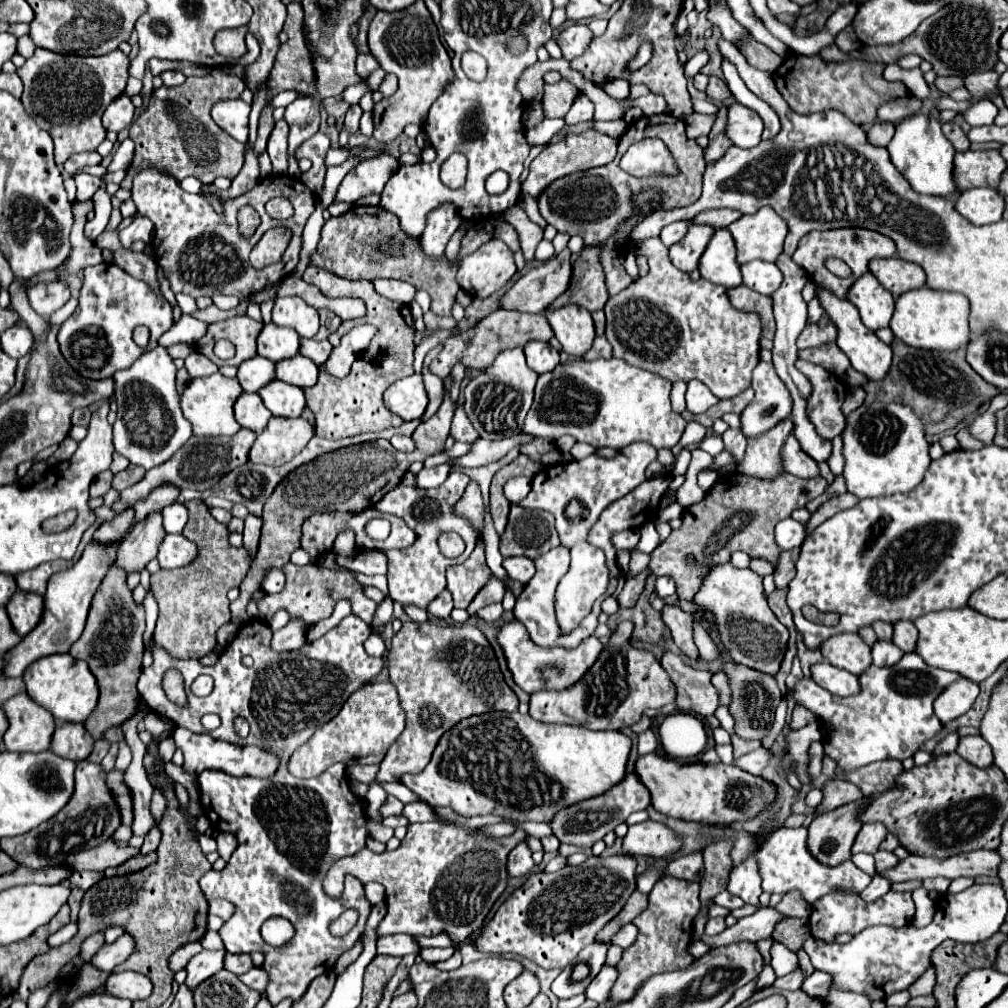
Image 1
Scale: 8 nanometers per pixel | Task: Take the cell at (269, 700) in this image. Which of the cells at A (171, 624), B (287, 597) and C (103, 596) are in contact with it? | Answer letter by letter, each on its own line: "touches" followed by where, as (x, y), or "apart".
A: touches (170, 653)
B: touches (360, 618)
C: touches (138, 689)

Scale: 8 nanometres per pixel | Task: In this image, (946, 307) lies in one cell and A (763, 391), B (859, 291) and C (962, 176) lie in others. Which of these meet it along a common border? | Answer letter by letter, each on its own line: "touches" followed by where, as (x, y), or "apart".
A: apart
B: touches (893, 311)
C: apart

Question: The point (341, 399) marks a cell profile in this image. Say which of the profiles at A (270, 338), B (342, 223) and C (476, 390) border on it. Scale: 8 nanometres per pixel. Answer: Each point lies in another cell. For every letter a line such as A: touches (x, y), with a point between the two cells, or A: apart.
A: apart
B: touches (340, 276)
C: apart

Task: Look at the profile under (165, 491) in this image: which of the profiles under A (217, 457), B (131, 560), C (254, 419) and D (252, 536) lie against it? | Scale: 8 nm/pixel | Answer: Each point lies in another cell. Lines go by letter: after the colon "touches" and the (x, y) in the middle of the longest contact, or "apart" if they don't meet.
A: touches (157, 486)
B: touches (146, 519)
C: apart
D: apart

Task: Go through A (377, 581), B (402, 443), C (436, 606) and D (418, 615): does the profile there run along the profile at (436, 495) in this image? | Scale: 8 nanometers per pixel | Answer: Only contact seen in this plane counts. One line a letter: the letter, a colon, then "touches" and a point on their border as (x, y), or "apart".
A: touches (387, 584)
B: apart
C: touches (434, 597)
D: touches (415, 605)

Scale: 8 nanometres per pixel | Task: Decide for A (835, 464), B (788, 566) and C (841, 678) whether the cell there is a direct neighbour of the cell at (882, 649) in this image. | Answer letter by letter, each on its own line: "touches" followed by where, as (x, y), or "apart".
A: apart
B: apart
C: apart

